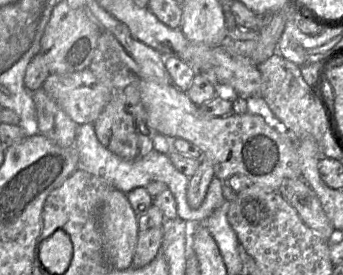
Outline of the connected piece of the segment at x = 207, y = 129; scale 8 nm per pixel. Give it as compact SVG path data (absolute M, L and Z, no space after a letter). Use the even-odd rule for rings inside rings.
M141 80L141 100L147 111L152 128L169 139L182 138L195 144L213 164L214 174L219 180L226 180L235 175L244 175L255 184L269 192L278 192L285 179L301 178L299 157L293 136L282 126L270 126L261 115L231 113L226 116L208 116L191 101L187 92L177 88L173 83L161 84L155 81Z

